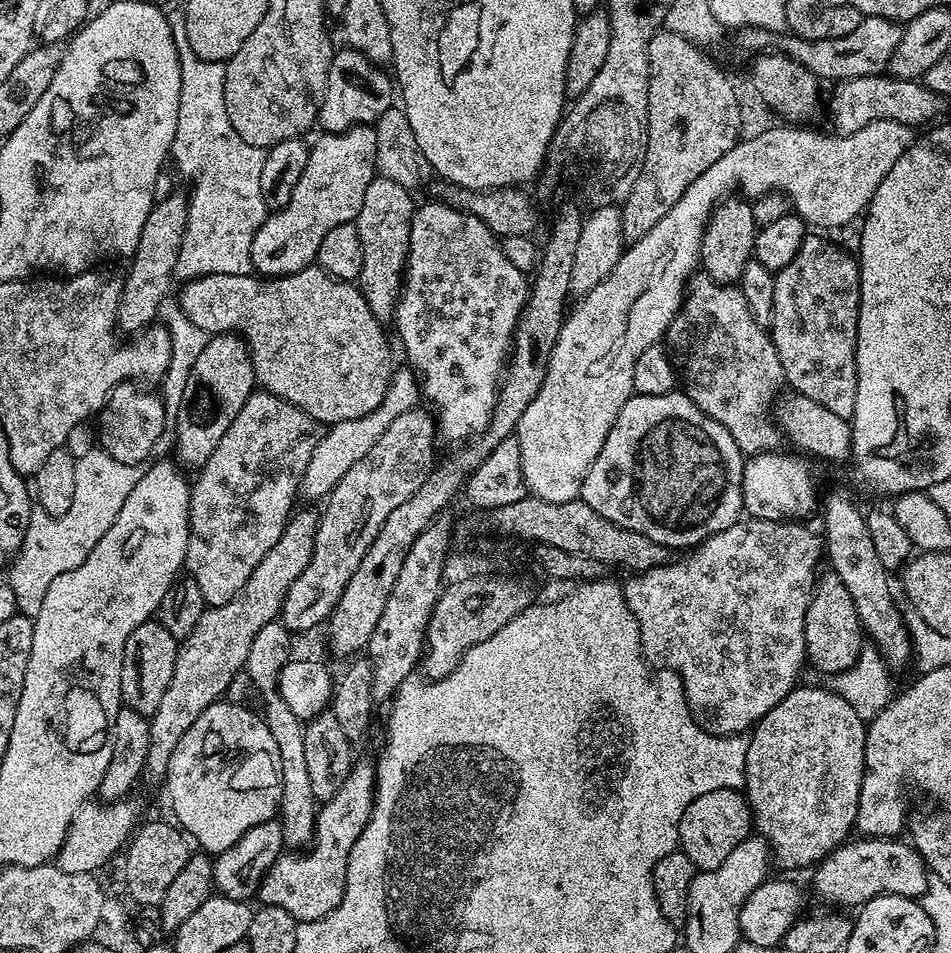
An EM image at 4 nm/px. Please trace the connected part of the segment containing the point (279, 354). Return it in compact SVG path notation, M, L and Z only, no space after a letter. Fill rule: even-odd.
M309 266L289 276L274 276L271 278L257 278L252 274L239 276L238 274L211 272L209 276L200 276L197 280L187 281L181 288L184 289L180 292L179 311L183 312L186 318L190 318L190 322L194 322L194 326L198 326L203 332L209 334L235 332L243 336L248 343L248 349L252 351L252 365L254 366L257 385L263 391L298 406L298 410L310 414L310 418L314 418L319 424L331 426L338 422L350 422L354 418L362 418L362 414L370 414L370 410L378 410L382 398L386 398L386 390L390 386L394 371L392 348L388 345L387 334L384 333L385 325L370 310L366 298L361 294L355 283L338 280L330 275L325 268Z

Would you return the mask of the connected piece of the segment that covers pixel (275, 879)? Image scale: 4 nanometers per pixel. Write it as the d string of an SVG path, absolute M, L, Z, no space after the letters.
M357 759L352 765L346 782L342 782L338 794L334 794L334 798L325 800L319 805L316 813L316 835L312 837L311 845L307 851L303 854L296 850L289 851L287 854L280 855L274 862L274 866L270 866L270 870L265 874L264 880L260 884L259 903L261 905L282 906L282 910L286 910L286 914L290 914L298 922L317 920L330 914L330 910L334 910L344 897L346 866L350 858L350 850L354 846L354 842L358 842L362 830L366 830L366 822L370 822L370 814L375 801L376 765L371 759L369 761Z

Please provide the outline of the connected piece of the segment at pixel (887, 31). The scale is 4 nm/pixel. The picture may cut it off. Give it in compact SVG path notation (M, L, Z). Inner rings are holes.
M866 16L864 21L851 34L843 38L829 40L803 40L800 36L784 34L779 37L779 51L785 56L794 58L806 66L806 70L820 77L821 81L839 82L853 80L863 76L878 76L888 72L890 58L894 58L894 50L898 42L902 42L903 27L897 21Z

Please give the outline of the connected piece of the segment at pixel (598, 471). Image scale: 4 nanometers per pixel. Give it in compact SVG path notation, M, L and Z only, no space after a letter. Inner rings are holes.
M673 390L661 396L633 394L626 402L626 406L622 406L622 410L618 410L618 418L614 418L614 426L610 426L610 434L606 434L606 442L602 446L598 458L594 458L594 466L590 466L590 474L586 474L579 499L587 502L590 510L598 510L598 514L602 514L602 518L606 518L626 530L646 534L646 538L654 538L654 542L663 544L669 550L675 550L675 548L688 550L700 544L706 538L726 530L731 524L735 524L737 520L741 519L744 512L742 474L744 473L745 459L744 453L736 445L734 438L730 438L728 431L718 422L714 422L714 418L702 414L702 410L698 410L698 406L694 406L692 399L685 396L683 391Z

